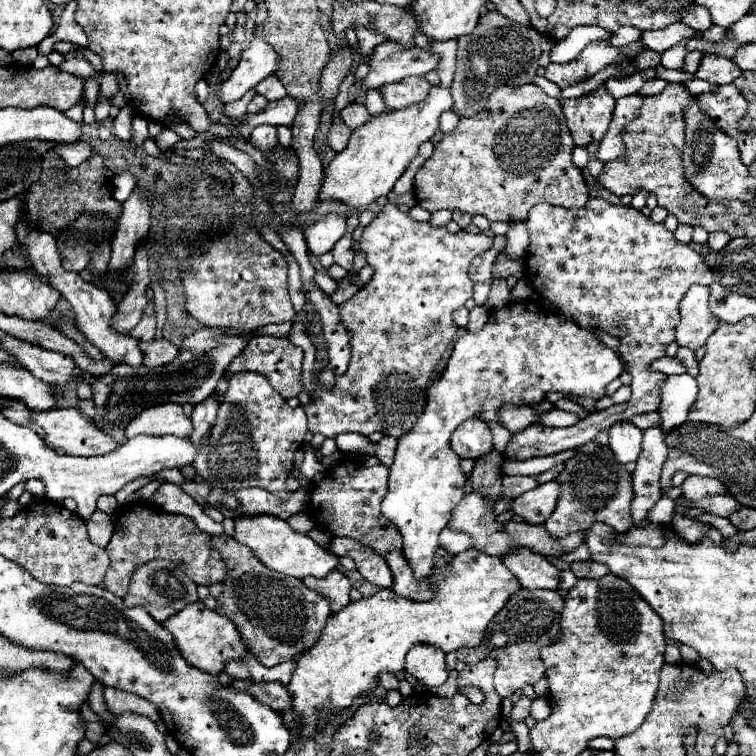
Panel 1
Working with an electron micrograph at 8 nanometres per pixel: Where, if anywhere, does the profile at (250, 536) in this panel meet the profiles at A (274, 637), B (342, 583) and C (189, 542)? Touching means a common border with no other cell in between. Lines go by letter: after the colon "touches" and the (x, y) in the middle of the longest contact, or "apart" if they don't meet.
A: touches (262, 561)
B: touches (319, 577)
C: apart

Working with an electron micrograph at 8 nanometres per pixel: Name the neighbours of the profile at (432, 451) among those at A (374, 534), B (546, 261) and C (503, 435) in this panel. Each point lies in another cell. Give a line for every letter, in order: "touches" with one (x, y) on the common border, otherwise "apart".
A: touches (402, 536)
B: touches (573, 321)
C: touches (495, 422)

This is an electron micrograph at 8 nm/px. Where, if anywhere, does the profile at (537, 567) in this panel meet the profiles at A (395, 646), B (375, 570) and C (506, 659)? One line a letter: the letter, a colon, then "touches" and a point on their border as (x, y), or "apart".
A: touches (511, 572)
B: apart
C: touches (538, 588)

